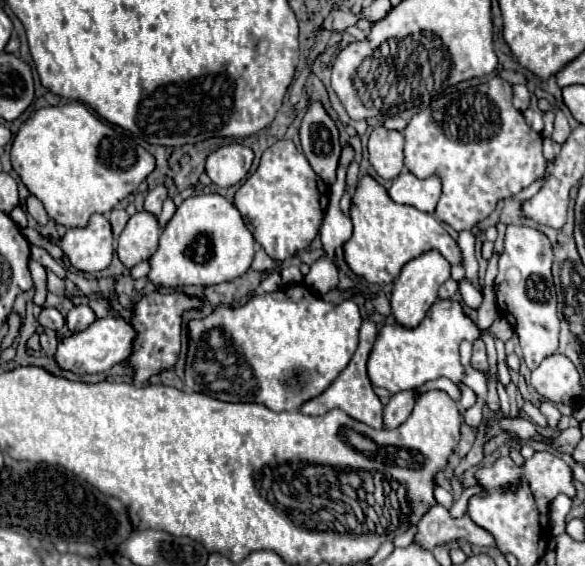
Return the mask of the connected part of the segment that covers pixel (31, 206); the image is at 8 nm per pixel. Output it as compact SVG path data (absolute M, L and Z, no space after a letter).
M30 196L26 204L28 204L28 214L30 214L30 216L40 224L40 226L46 226L50 218L48 218L48 214L46 214L44 206L40 204L40 200L38 200L38 198L34 198L34 196Z

